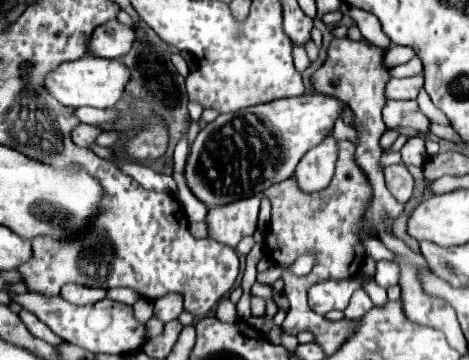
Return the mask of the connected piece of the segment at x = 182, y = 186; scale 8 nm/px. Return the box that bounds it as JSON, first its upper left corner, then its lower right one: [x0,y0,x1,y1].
[174,173,208,221]

